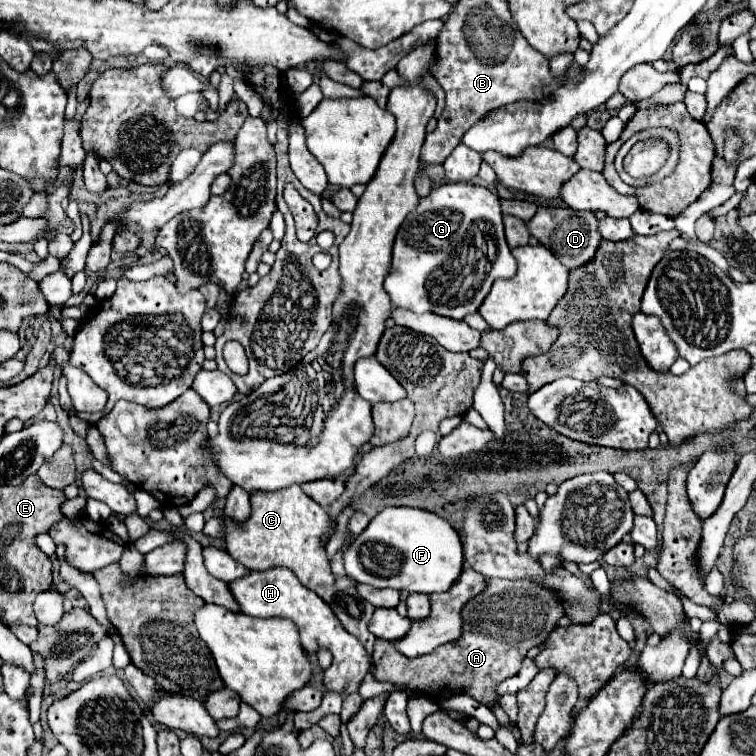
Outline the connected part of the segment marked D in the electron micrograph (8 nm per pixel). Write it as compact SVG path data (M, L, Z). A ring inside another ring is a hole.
M539 208L533 220L529 220L527 228L531 236L549 248L567 268L581 268L589 264L601 242L601 236L597 232L597 218L593 212L577 212L571 208Z

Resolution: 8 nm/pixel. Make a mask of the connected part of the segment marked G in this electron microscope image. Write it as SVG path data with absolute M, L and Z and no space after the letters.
M445 182L441 184L439 188L433 188L431 194L423 200L419 200L417 208L413 212L407 214L407 220L401 224L399 232L397 232L397 238L395 238L395 244L393 244L393 260L391 260L391 270L383 282L383 288L385 292L389 294L391 298L391 304L395 308L405 308L405 310L411 310L415 314L423 314L423 312L433 312L433 314L439 314L439 316L445 316L445 318L451 318L451 320L463 320L467 314L475 314L479 312L479 306L483 304L485 296L489 294L491 286L495 280L503 278L503 280L509 280L513 278L517 272L517 262L513 260L513 254L505 242L505 232L503 232L503 214L501 214L501 208L499 208L499 196L493 194L489 188L485 186L477 186L477 184L469 184L469 182Z

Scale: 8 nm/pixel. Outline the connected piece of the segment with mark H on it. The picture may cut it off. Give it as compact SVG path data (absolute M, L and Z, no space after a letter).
M275 568L269 572L251 572L249 576L245 576L245 580L237 580L229 584L229 588L245 614L255 618L281 616L281 618L293 620L295 626L299 628L301 644L307 652L317 652L319 646L331 650L333 672L325 672L325 678L323 678L327 690L343 692L343 696L349 696L349 692L355 692L357 686L363 682L365 674L371 668L365 646L341 626L341 622L331 612L331 608L315 592L305 588L291 570Z

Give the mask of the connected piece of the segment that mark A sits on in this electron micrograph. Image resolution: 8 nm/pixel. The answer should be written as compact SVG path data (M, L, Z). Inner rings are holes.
M489 580L489 590L465 606L465 632L461 640L443 644L417 658L401 656L387 640L375 640L375 678L415 686L421 694L429 692L427 682L435 682L435 702L455 694L469 694L475 700L489 702L495 698L493 688L521 670L527 650L539 646L561 616L561 602L541 584L529 584L529 580Z

